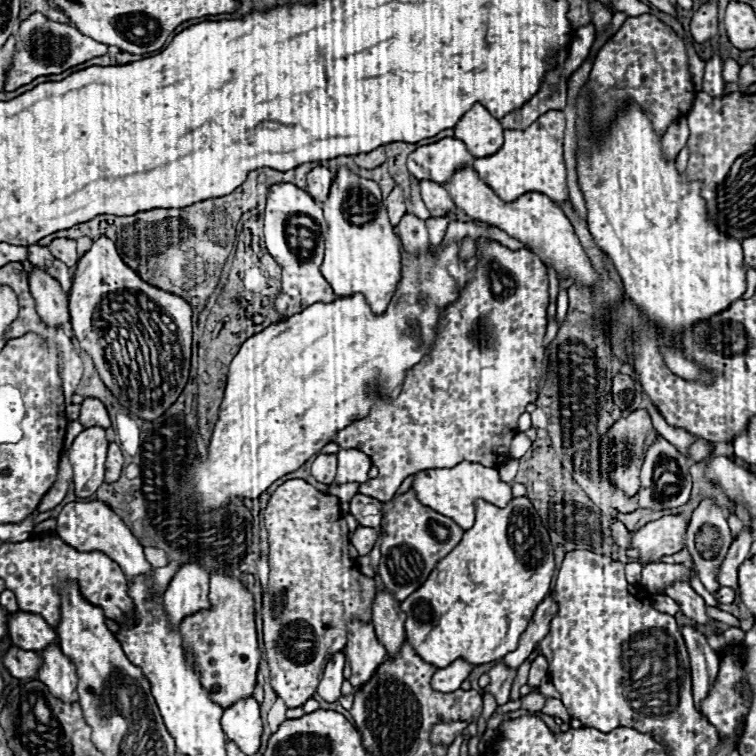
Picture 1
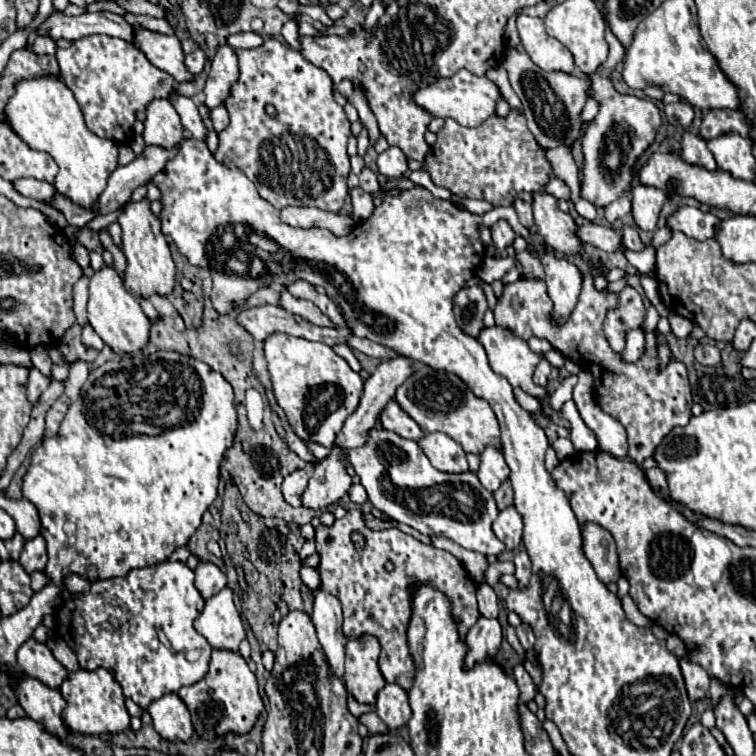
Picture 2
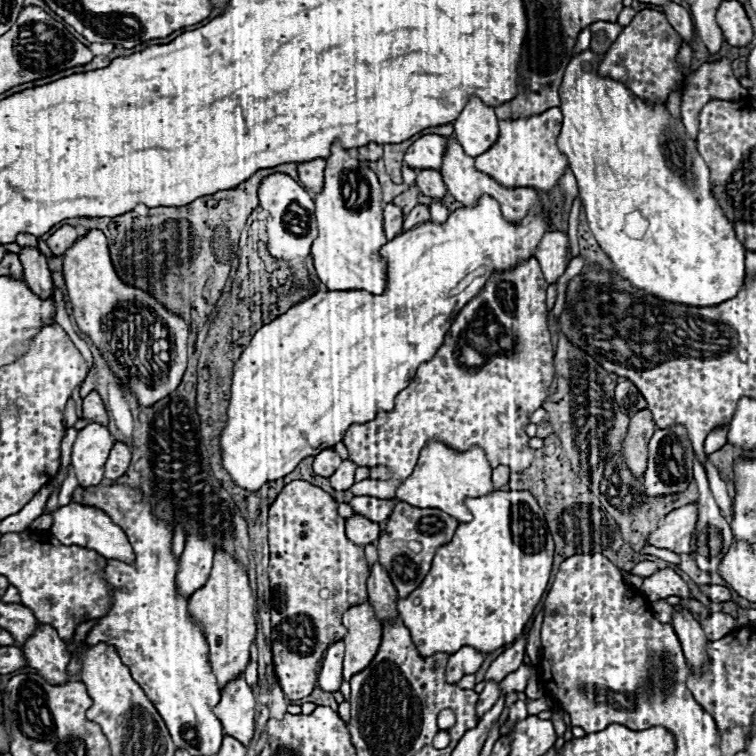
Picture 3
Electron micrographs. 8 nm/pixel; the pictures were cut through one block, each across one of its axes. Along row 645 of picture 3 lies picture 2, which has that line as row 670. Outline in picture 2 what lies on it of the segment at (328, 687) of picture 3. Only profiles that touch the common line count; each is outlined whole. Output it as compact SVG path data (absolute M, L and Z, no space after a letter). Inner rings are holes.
M316 590L312 622L316 626L320 644L324 646L330 670L334 672L334 676L342 678L346 636L342 632L342 610L340 610L338 598L334 598L332 594L326 594L324 590Z

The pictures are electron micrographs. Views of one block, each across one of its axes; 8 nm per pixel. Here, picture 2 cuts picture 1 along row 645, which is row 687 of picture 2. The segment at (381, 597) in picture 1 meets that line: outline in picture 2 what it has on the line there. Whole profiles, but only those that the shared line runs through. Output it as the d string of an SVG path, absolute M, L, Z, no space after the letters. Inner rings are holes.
M386 684L376 698L376 714L392 732L404 726L412 714L406 690L402 690L398 684Z

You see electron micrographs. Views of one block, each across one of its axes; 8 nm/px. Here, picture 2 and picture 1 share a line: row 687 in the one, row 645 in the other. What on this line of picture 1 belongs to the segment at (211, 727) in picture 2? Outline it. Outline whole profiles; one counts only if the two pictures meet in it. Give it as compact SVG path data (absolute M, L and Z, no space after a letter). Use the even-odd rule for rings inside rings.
M210 574L210 608L198 610L186 616L180 624L180 634L184 646L196 656L200 666L202 684L206 686L210 698L222 708L252 696L256 684L256 670L260 664L260 650L256 642L256 624L254 624L254 602L252 594L240 580L234 576Z

